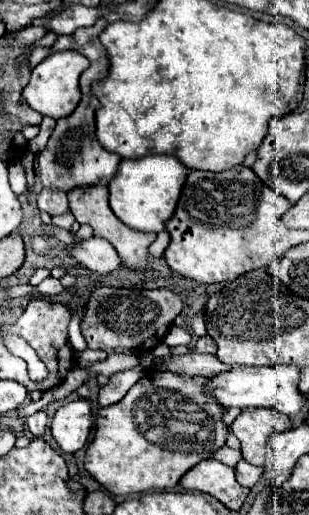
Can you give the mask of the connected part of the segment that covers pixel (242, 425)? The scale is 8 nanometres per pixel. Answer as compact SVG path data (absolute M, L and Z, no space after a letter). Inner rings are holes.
M269 408L243 410L231 424L231 432L241 442L243 458L253 466L265 466L265 450L269 436L293 428L289 416Z

